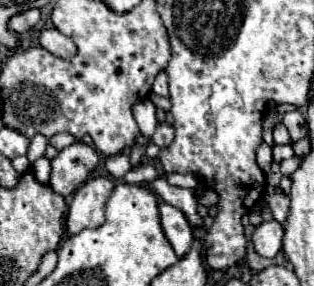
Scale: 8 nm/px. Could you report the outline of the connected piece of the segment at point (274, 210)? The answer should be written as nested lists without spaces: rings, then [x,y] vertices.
[[[267,188],[263,200],[269,204],[273,218],[275,218],[279,224],[285,224],[285,222],[287,222],[287,216],[289,216],[289,198],[287,198],[285,194],[277,194],[277,192],[273,192],[271,188]]]

